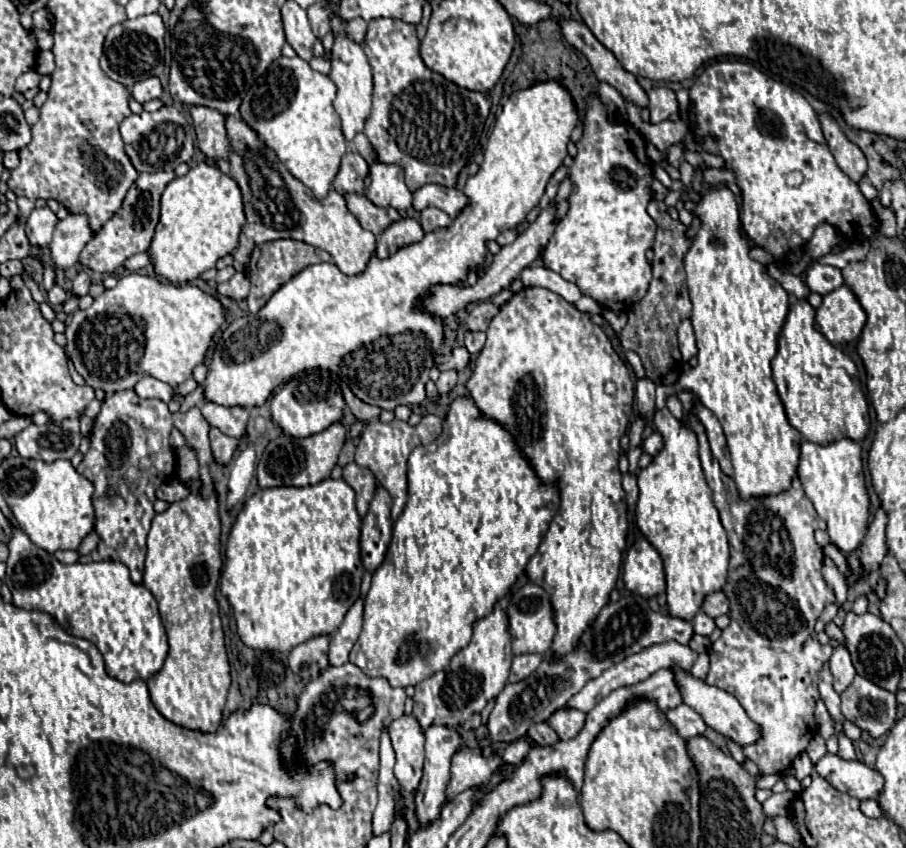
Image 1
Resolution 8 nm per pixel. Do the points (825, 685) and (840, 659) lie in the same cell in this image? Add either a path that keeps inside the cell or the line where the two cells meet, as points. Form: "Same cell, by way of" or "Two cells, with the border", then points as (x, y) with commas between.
Two cells, with the border (828, 663), (830, 673), (833, 677), (834, 689), (840, 694)

